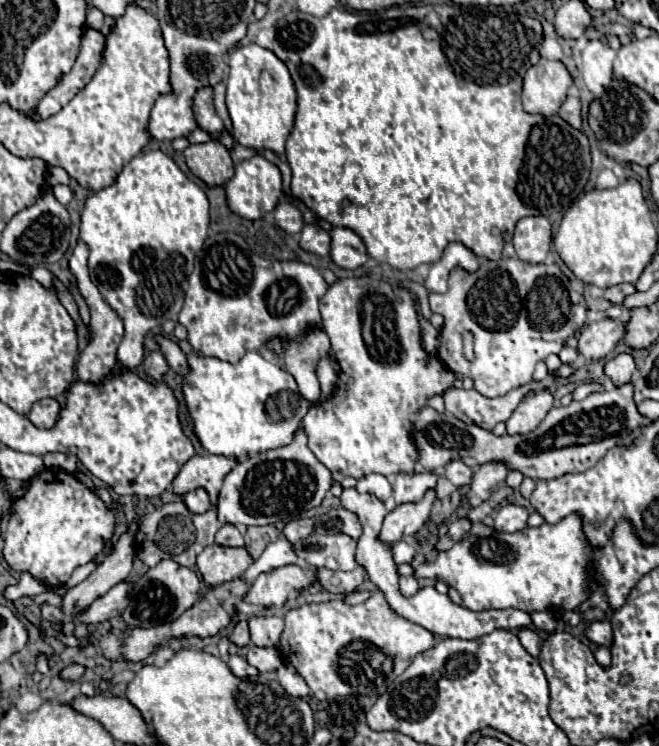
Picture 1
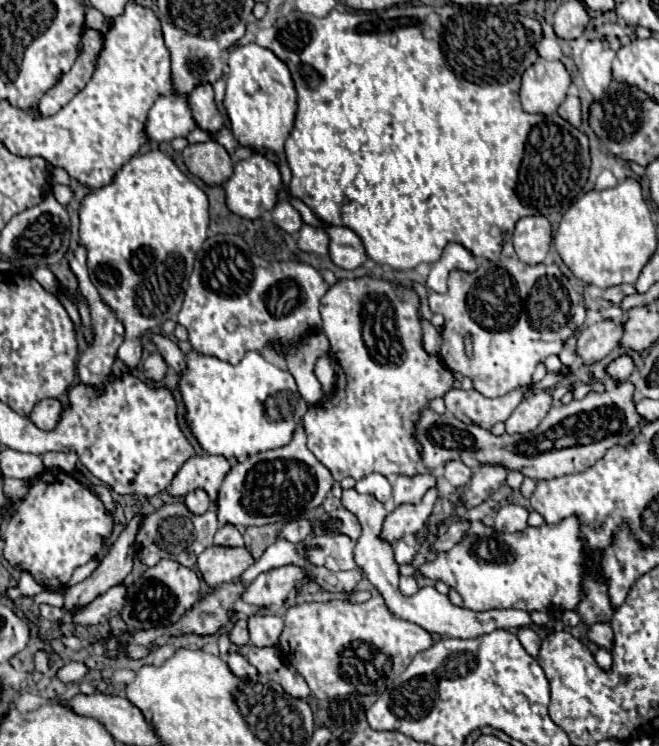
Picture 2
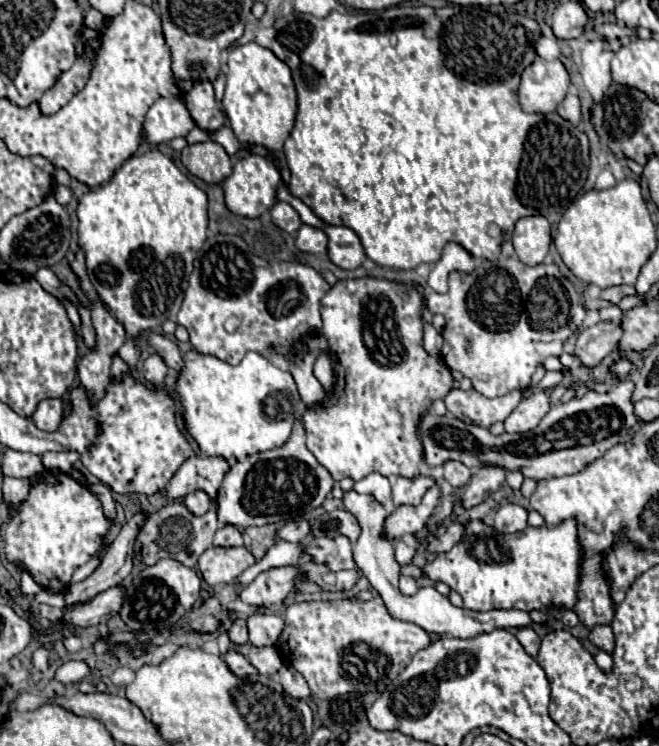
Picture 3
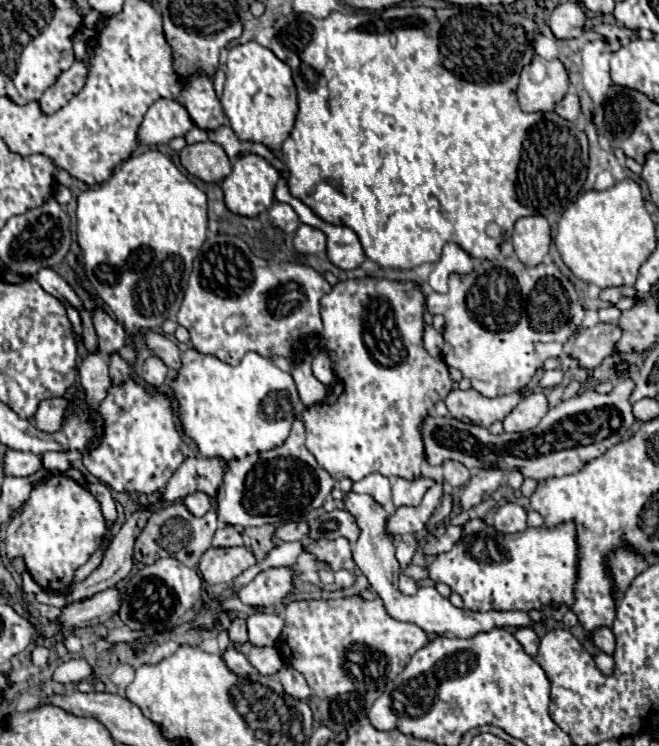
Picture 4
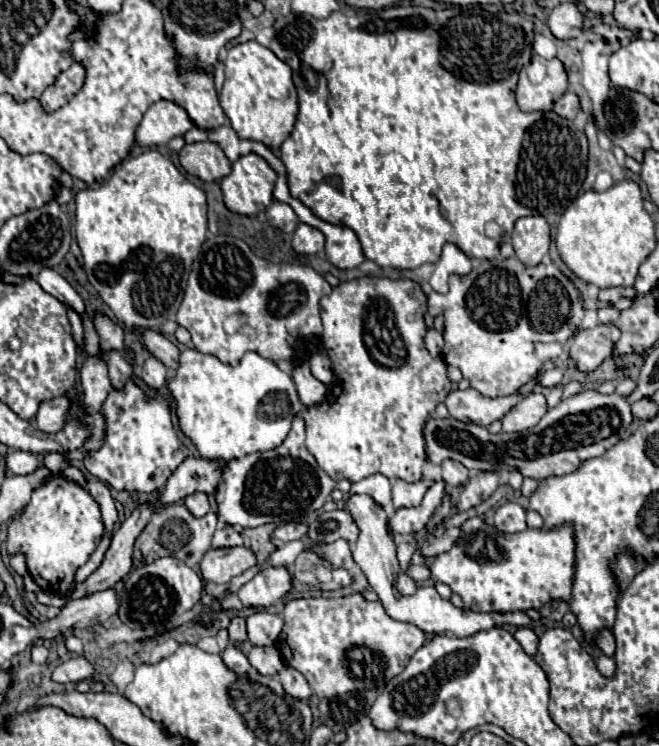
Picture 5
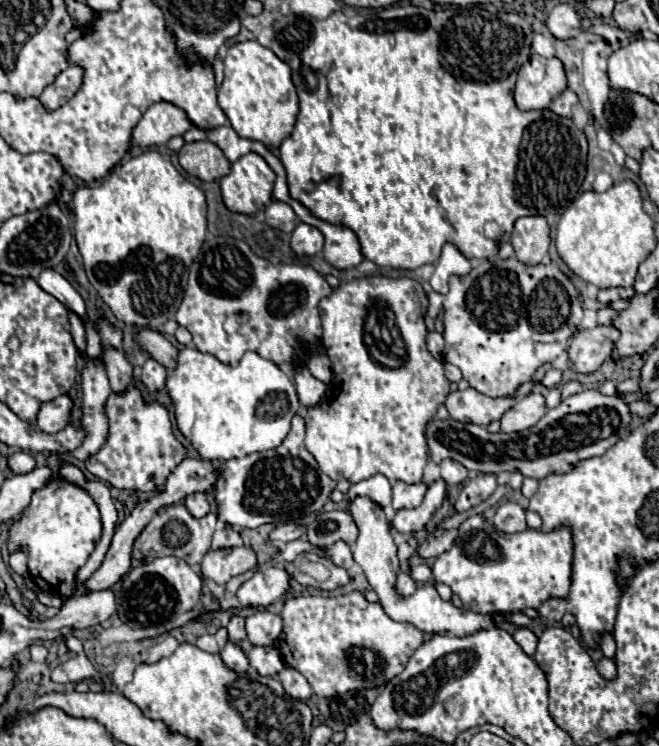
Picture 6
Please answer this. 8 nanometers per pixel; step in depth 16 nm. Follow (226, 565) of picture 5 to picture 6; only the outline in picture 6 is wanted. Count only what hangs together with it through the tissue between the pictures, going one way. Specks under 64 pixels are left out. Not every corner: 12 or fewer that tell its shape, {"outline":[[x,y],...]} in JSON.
{"outline":[[252,548],[210,550],[202,574],[216,584],[258,568]]}

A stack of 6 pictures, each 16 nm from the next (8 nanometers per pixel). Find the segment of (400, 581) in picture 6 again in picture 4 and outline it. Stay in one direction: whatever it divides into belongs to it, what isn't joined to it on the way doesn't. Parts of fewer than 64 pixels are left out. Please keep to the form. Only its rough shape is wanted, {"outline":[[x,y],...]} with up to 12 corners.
{"outline":[[400,574],[398,590],[416,594],[418,584],[410,576]]}

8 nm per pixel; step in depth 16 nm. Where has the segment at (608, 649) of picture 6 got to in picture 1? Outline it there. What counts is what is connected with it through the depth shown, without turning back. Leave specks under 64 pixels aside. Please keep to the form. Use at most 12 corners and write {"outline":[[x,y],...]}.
{"outline":[[608,620],[588,624],[586,636],[598,646],[612,646]]}

